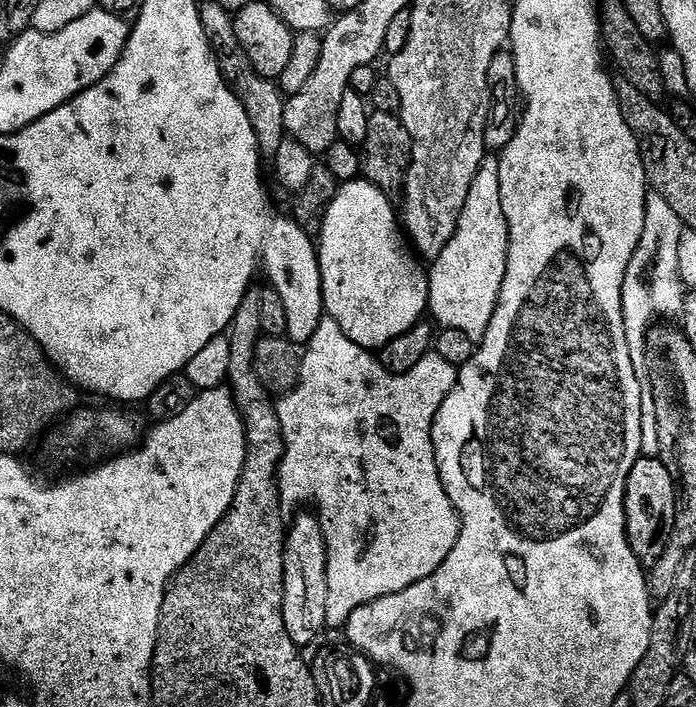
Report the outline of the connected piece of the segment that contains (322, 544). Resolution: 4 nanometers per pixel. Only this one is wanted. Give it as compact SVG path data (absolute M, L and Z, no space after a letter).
M315 515L300 516L291 521L284 537L284 621L286 634L296 647L304 650L326 628L328 605L328 547L322 526Z

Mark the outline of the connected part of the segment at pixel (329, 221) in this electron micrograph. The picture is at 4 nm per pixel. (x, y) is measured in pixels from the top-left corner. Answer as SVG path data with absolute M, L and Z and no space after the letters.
M361 178L341 183L336 189L336 196L330 202L328 212L324 215L324 225L318 233L325 313L334 318L338 326L342 326L346 338L369 350L385 348L391 340L406 334L406 330L425 319L424 311L427 310L428 304L430 308L428 276L425 269L424 272L420 269L421 261L414 255L402 231L397 209L395 212L388 200L391 200L389 193L383 192L369 180Z

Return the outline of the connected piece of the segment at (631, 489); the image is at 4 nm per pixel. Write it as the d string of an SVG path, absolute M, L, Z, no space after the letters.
M641 455L634 462L634 470L630 470L630 478L626 482L624 509L626 535L634 554L645 566L658 562L670 542L670 534L676 521L676 479L660 459Z

